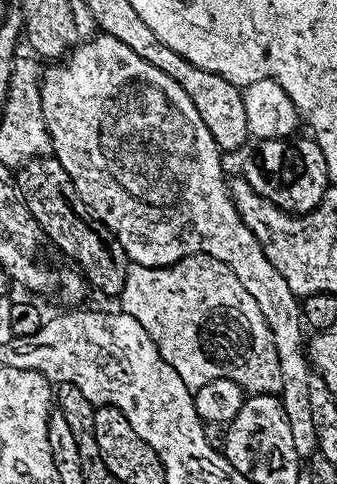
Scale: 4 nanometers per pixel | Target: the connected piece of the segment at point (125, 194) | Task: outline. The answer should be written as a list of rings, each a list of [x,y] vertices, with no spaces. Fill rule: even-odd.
[[[104,34],[90,36],[88,40],[77,45],[64,58],[50,64],[53,65],[49,69],[46,67],[41,74],[41,105],[43,106],[45,129],[49,132],[52,155],[56,156],[63,166],[63,170],[67,170],[75,190],[79,190],[83,202],[93,211],[93,216],[99,218],[99,222],[103,222],[107,226],[107,230],[111,230],[111,234],[115,234],[119,246],[123,246],[123,250],[133,264],[142,264],[148,268],[168,268],[169,265],[177,264],[179,261],[187,259],[188,256],[200,254],[219,258],[219,262],[223,262],[223,266],[227,266],[231,270],[231,274],[235,274],[235,278],[239,278],[243,290],[247,290],[247,294],[251,294],[251,298],[255,298],[255,302],[259,306],[259,314],[263,314],[263,318],[271,330],[271,338],[275,342],[277,361],[279,362],[279,370],[277,371],[279,399],[287,414],[287,422],[291,422],[291,439],[297,455],[302,458],[312,457],[317,452],[317,439],[315,438],[315,425],[311,423],[311,390],[309,389],[311,361],[306,354],[307,336],[301,333],[301,328],[303,329],[301,300],[291,290],[291,286],[287,286],[283,274],[279,274],[279,270],[275,270],[275,266],[271,266],[271,262],[267,262],[267,254],[263,254],[255,234],[251,234],[251,230],[243,222],[242,209],[233,205],[233,197],[229,195],[227,175],[225,176],[224,170],[221,169],[223,153],[217,147],[215,138],[211,138],[211,130],[207,130],[207,126],[203,126],[203,118],[199,118],[199,110],[195,110],[195,102],[191,102],[187,90],[183,90],[183,86],[179,82],[175,82],[175,78],[163,74],[163,70],[159,70],[159,66],[151,66],[151,62],[139,58],[139,54],[135,54],[135,50],[131,50],[131,46],[123,46],[123,42],[119,42],[119,38],[111,38]]]

